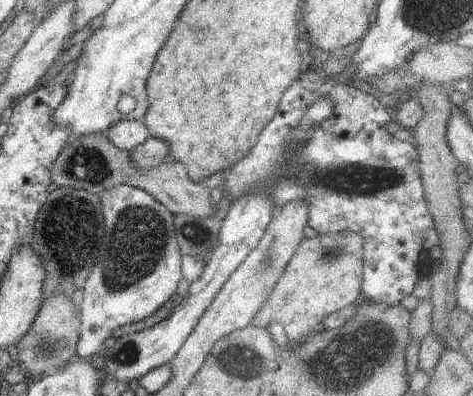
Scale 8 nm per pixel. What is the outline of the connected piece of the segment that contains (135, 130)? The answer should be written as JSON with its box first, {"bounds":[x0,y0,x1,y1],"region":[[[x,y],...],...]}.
{"bounds":[104,120,150,152],"region":[[[121,120],[104,131],[105,137],[119,149],[131,152],[150,135],[147,126],[139,120]]]}

